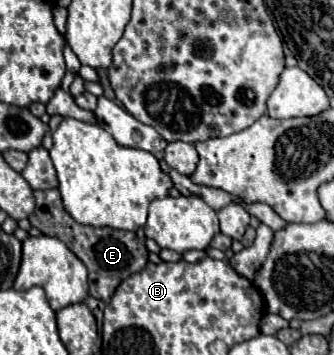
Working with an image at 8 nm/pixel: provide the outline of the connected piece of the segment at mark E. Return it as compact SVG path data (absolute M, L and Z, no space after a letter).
M37 189L33 191L35 195L35 211L29 215L29 223L37 227L43 235L59 237L87 267L89 271L89 295L101 301L109 301L115 289L119 287L121 281L127 277L143 271L143 267L149 261L147 247L137 239L133 231L119 231L111 227L87 227L79 225L65 209L59 197L57 189Z

